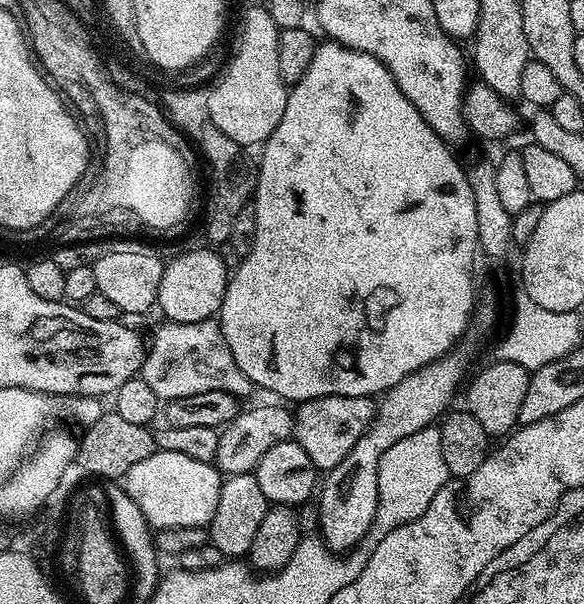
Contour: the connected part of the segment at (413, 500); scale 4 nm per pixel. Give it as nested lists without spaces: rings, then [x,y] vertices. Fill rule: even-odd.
[[[431,426],[416,434],[408,434],[408,438],[400,438],[396,446],[388,446],[384,450],[384,458],[380,458],[378,471],[378,505],[374,515],[374,527],[368,536],[377,542],[405,524],[411,524],[428,506],[432,506],[432,498],[440,494],[442,487],[451,479],[448,466],[444,466],[444,454],[440,450],[440,431]]]

